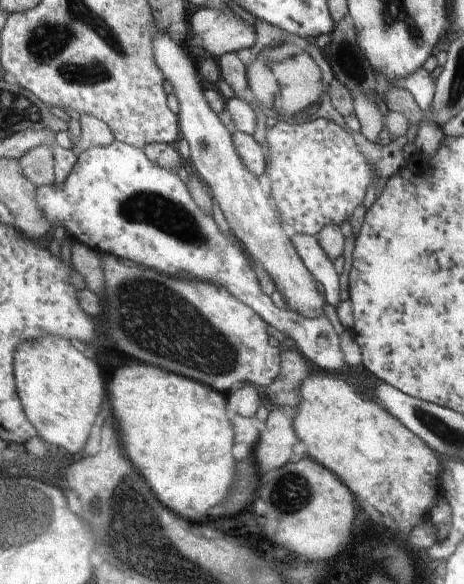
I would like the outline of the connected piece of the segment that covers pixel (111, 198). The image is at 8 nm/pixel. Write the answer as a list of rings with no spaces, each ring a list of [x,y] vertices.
[[[120,140],[109,148],[97,147],[85,150],[71,172],[71,176],[65,180],[65,184],[40,187],[39,198],[45,216],[51,220],[53,227],[57,228],[60,222],[66,234],[76,242],[87,244],[102,253],[109,252],[125,260],[134,260],[138,265],[160,270],[173,277],[193,276],[193,278],[216,283],[217,286],[225,286],[237,299],[251,307],[253,311],[257,311],[257,314],[265,319],[266,324],[283,332],[287,338],[293,339],[299,352],[315,366],[319,366],[321,371],[334,372],[349,365],[343,356],[338,336],[327,315],[309,320],[303,318],[298,312],[275,306],[271,297],[265,294],[260,285],[254,262],[244,246],[241,246],[240,241],[231,232],[221,232],[213,216],[201,210],[190,186],[181,180],[181,176],[174,170],[157,166],[157,163],[149,158],[146,150],[129,146]]]

